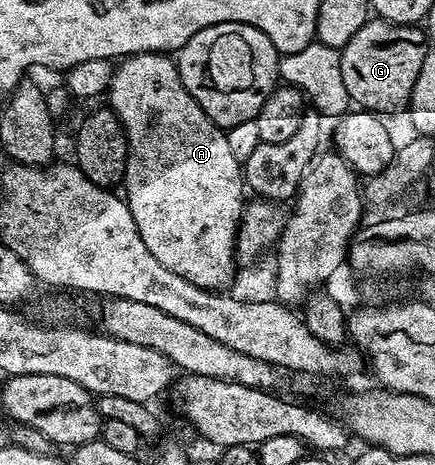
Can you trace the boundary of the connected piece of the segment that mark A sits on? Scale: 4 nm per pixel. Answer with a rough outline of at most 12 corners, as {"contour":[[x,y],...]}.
{"contour":[[166,53],[114,66],[125,200],[199,289],[237,274],[243,170]]}

